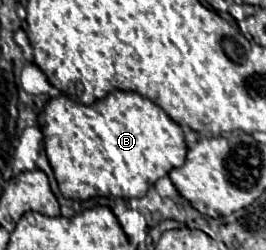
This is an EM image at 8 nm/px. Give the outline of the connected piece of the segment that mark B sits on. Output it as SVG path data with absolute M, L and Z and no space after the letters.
M115 90L97 106L79 104L67 96L51 98L39 114L45 152L55 172L59 190L69 200L97 196L139 198L173 168L181 168L187 142L181 126L163 108L137 92Z

